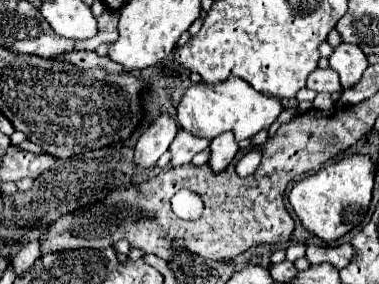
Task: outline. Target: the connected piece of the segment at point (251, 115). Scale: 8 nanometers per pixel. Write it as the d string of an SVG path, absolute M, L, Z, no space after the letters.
M230 76L220 84L208 84L208 82L192 84L178 104L178 122L184 130L192 132L194 136L204 136L212 140L218 134L230 130L240 142L244 138L254 136L262 128L272 126L272 122L276 122L282 110L284 106L280 104L278 98L268 98L266 94L256 92L246 80Z

